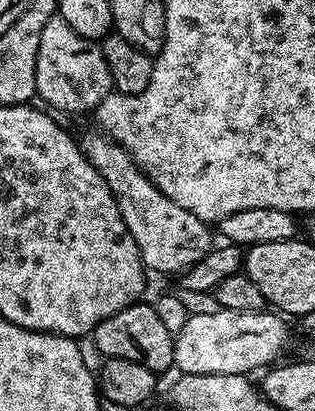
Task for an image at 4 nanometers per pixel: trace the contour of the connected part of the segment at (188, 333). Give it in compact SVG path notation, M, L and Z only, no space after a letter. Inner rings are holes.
M223 310L214 314L192 314L189 315L186 326L175 333L173 365L186 376L194 374L252 374L255 368L267 369L275 365L281 359L284 347L288 344L289 321L283 315L272 310L263 312L225 312Z

